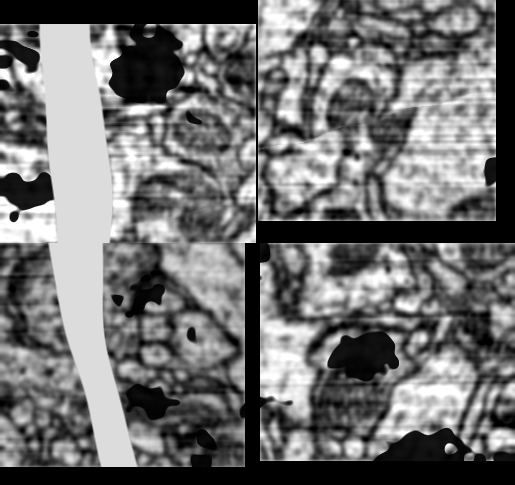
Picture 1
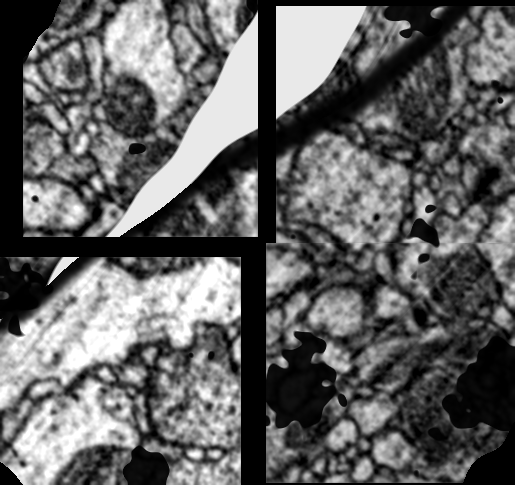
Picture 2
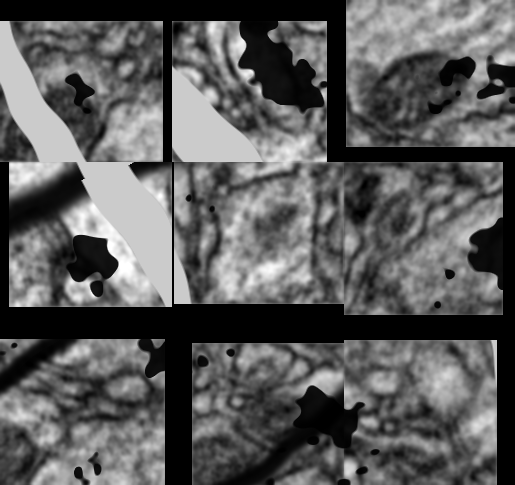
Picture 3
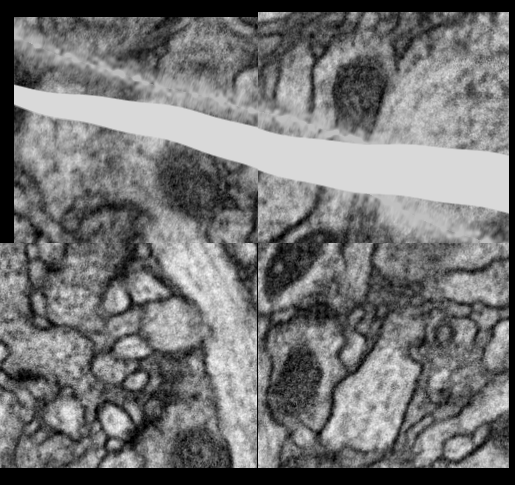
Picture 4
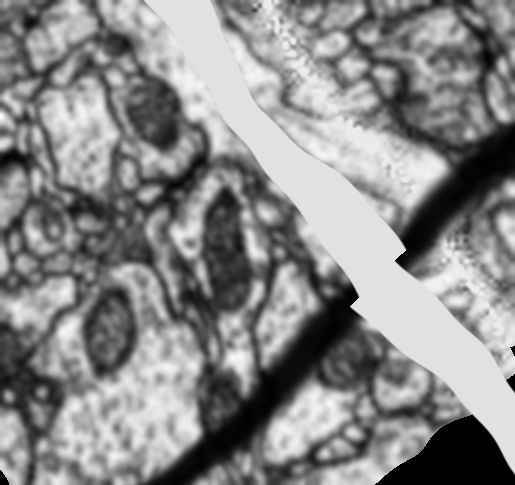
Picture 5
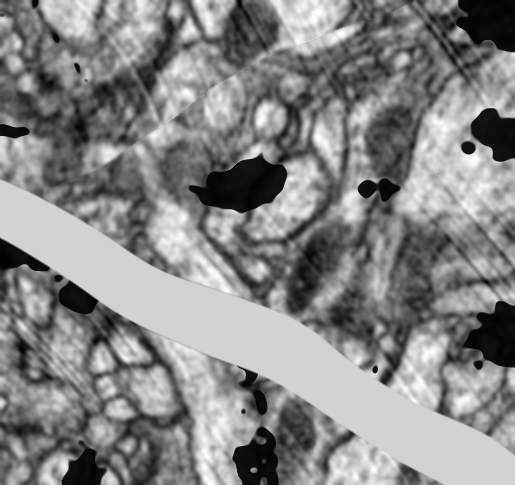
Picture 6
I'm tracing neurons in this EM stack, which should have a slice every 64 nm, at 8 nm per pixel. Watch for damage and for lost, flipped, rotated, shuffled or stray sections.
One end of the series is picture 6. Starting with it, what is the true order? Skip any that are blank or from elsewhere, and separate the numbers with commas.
6, 4, 5, 1, 3, 2

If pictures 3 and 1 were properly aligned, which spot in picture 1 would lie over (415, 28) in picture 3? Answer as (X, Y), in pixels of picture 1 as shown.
(454, 173)

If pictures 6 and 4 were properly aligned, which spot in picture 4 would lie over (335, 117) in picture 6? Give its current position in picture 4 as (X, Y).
(301, 73)

